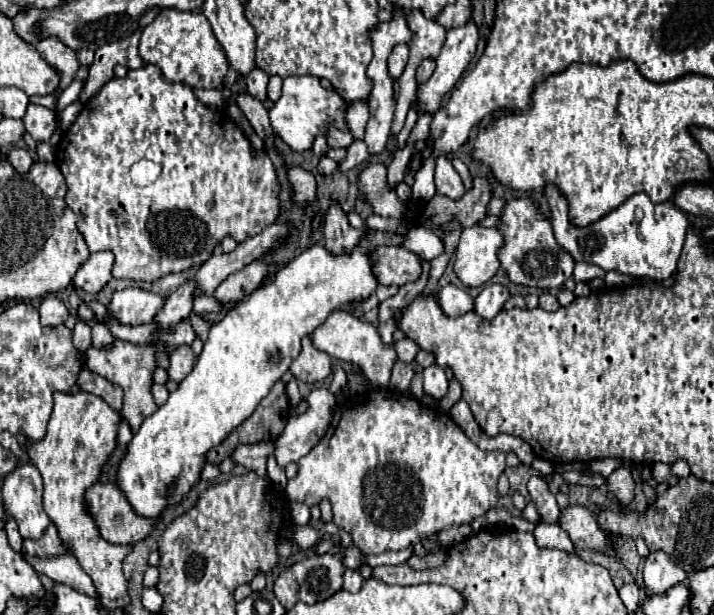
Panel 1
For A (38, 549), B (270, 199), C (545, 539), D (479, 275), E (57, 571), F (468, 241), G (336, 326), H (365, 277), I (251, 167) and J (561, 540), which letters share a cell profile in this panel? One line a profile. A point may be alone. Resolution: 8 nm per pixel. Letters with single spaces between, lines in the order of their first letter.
A
B I
C J
D F
E
G
H

